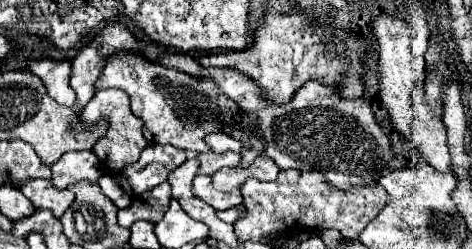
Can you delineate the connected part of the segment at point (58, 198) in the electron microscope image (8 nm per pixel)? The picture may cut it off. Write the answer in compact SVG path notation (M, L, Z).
M32 179L20 191L26 195L26 199L30 199L34 209L48 209L56 219L60 219L74 201L72 191L54 189L48 179Z

